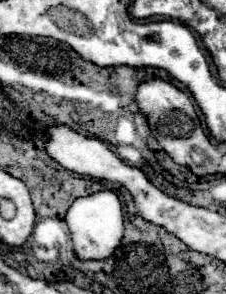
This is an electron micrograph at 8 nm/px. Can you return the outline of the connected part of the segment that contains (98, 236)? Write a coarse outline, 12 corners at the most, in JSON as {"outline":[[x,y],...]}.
{"outline":[[109,190],[69,208],[75,254],[109,258],[123,238],[123,210]]}

